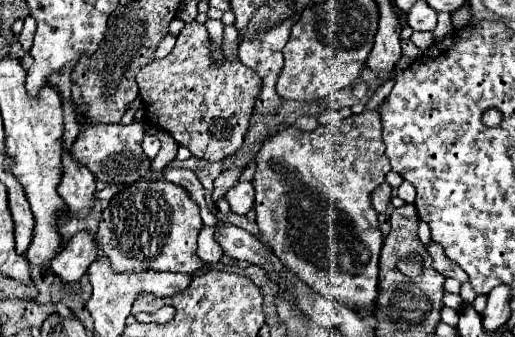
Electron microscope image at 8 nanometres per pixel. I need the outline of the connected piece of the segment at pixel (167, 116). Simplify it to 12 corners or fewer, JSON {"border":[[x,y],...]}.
{"border":[[204,24],[138,72],[146,120],[196,158],[242,148],[260,76]]}

